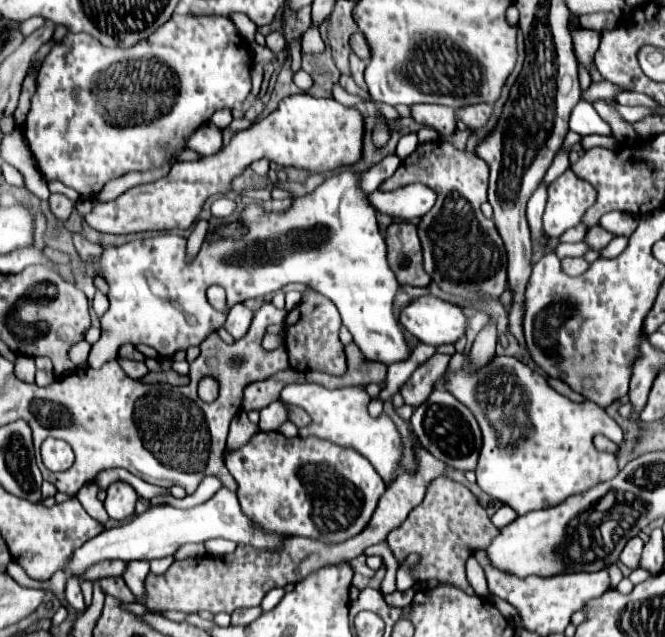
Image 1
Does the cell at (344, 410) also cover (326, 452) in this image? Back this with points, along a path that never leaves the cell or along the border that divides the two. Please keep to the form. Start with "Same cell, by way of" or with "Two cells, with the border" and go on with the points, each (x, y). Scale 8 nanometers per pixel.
Two cells, with the border (298, 436), (302, 438), (316, 437), (343, 447), (355, 449), (356, 452), (359, 452), (371, 462), (376, 474), (379, 474), (380, 478), (388, 486)

